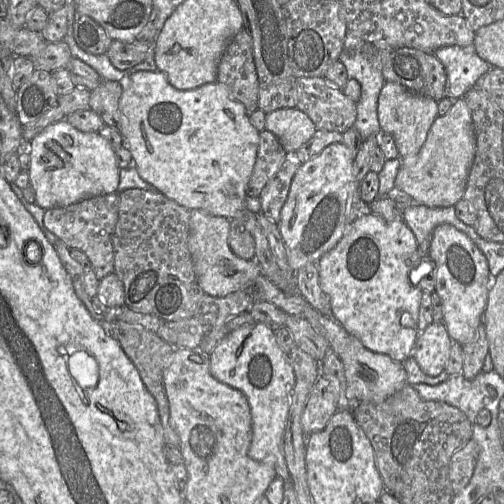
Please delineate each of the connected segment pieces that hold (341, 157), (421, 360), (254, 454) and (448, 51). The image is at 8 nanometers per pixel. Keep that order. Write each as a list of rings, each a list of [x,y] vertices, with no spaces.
[[[342,143],[327,146],[317,156],[300,165],[297,169],[282,207],[279,231],[285,243],[290,267],[297,271],[308,263],[317,263],[328,251],[333,249],[345,234],[345,227],[360,216],[360,183],[354,174],[354,160],[350,150]]]
[[[433,322],[419,333],[412,356],[422,372],[429,376],[438,376],[445,371],[451,345],[452,339],[444,323]]]
[[[262,322],[244,324],[230,331],[209,354],[209,370],[218,381],[239,390],[246,397],[251,414],[252,439],[248,456],[254,460],[274,457],[276,475],[290,481],[283,455],[283,434],[295,375],[288,354],[277,344],[275,333]]]
[[[474,45],[444,46],[435,50],[434,55],[443,64],[447,75],[444,97],[451,99],[463,99],[476,81],[492,68],[488,62],[479,57]]]

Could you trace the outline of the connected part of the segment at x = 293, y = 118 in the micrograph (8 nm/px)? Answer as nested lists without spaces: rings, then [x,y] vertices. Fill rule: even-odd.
[[[296,107],[266,114],[265,129],[279,139],[286,152],[297,151],[317,131],[308,115]]]

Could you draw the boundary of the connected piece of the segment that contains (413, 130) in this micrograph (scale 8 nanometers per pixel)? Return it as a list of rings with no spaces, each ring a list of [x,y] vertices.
[[[384,83],[378,97],[378,121],[382,132],[393,137],[399,152],[398,158],[414,158],[419,153],[438,116],[437,104],[433,98],[413,93],[398,83]]]

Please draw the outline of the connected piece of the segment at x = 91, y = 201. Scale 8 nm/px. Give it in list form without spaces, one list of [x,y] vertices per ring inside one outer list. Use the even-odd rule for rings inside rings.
[[[119,193],[94,196],[66,207],[45,210],[45,227],[69,249],[79,249],[88,257],[97,279],[114,272],[113,234],[118,220]]]

